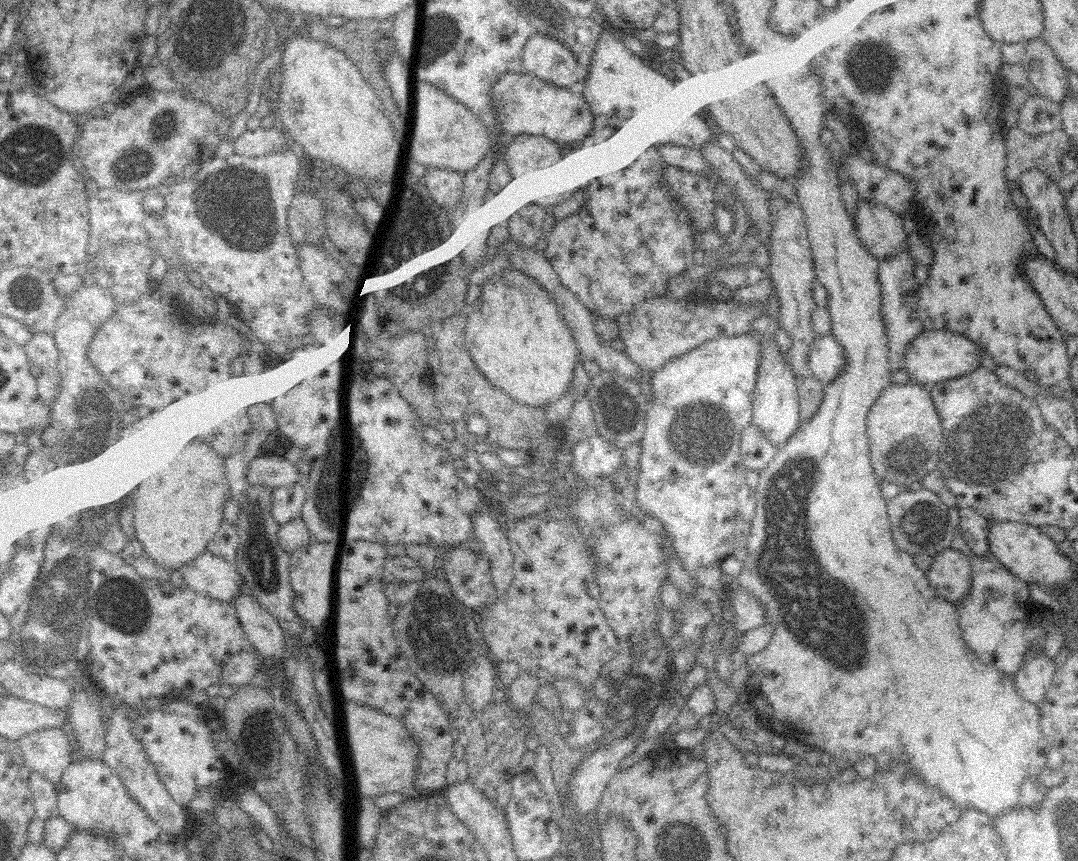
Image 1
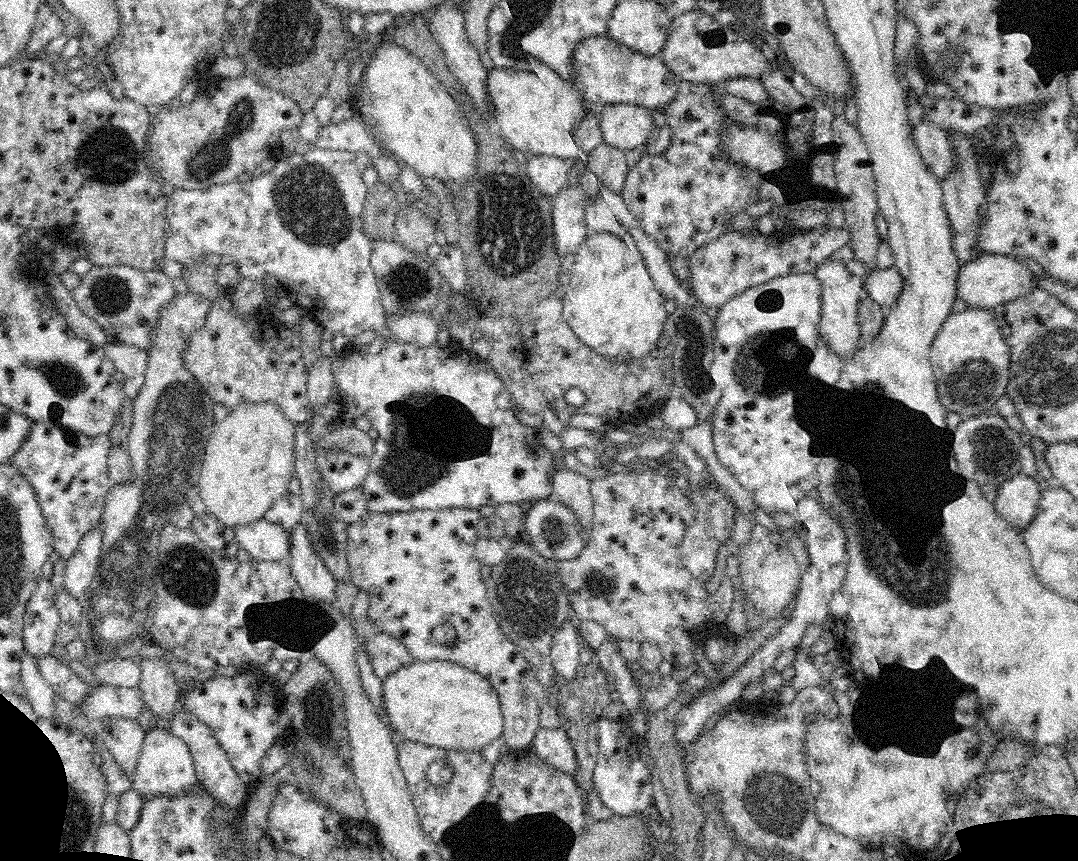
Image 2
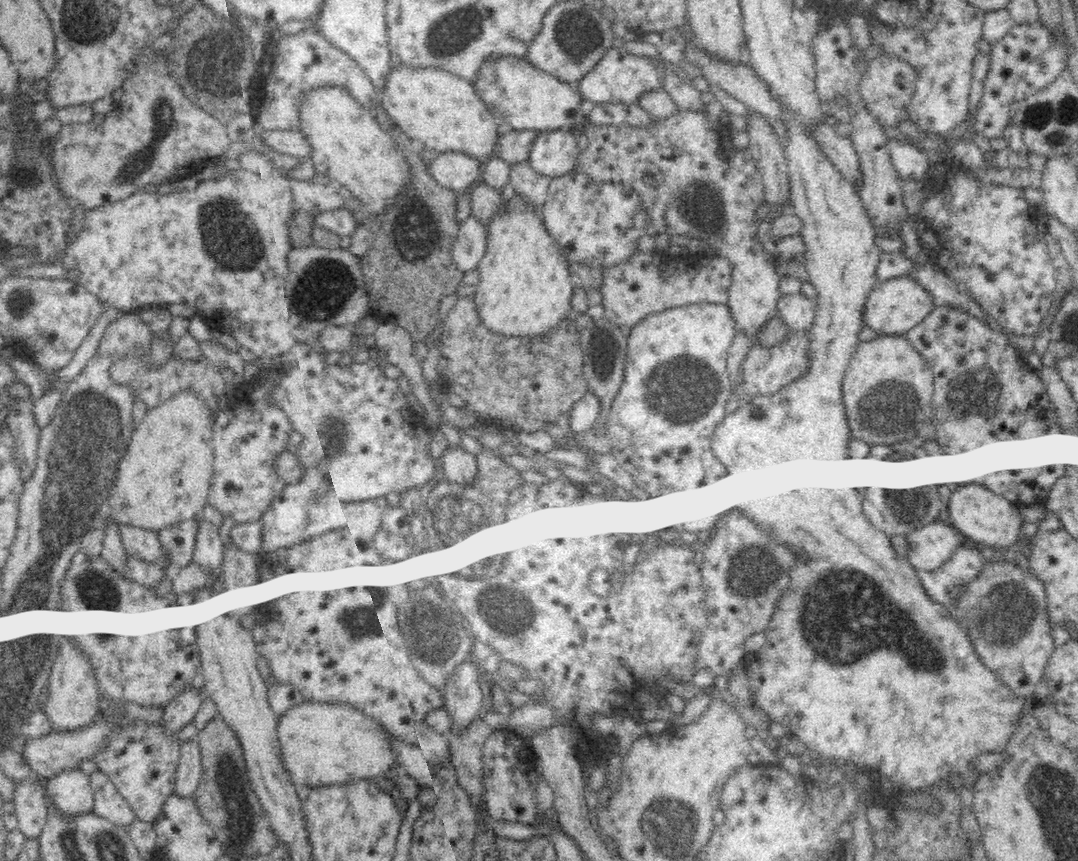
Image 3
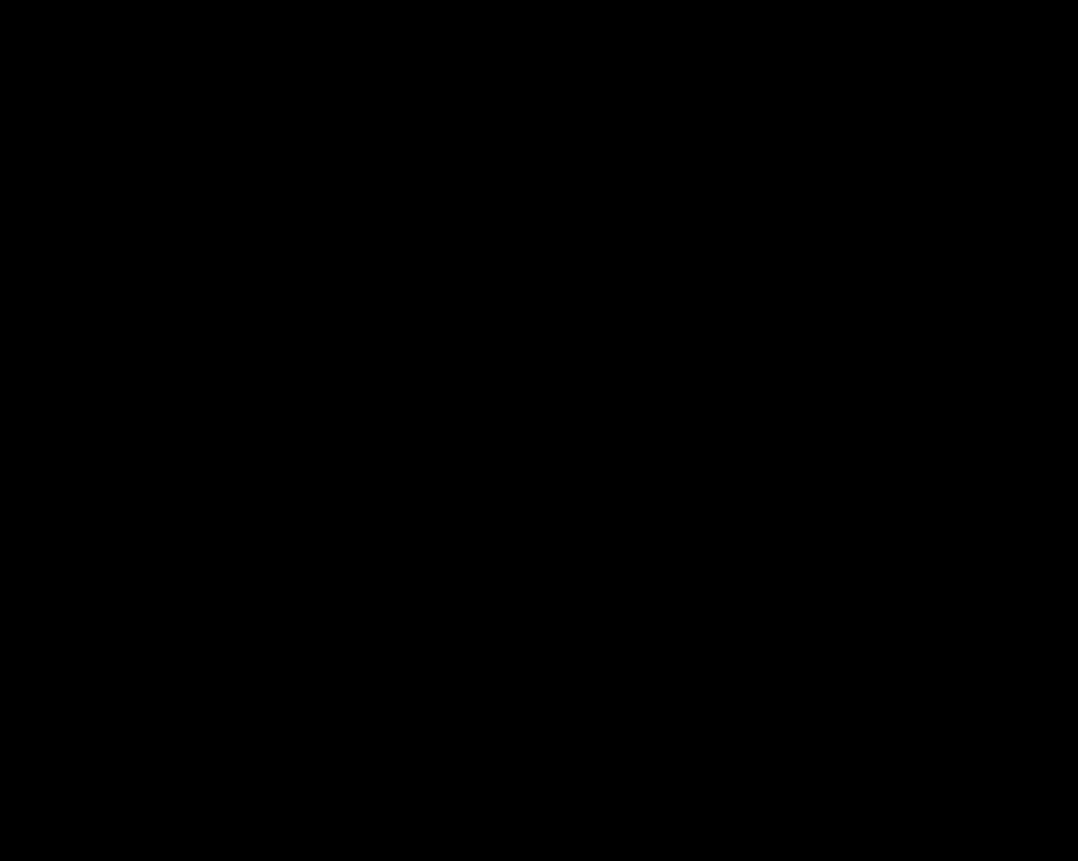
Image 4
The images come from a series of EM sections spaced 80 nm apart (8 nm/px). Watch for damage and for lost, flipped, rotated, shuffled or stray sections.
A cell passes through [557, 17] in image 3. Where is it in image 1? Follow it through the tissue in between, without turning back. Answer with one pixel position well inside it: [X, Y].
[548, 59]

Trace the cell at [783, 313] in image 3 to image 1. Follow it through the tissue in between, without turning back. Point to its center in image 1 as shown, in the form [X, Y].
[826, 359]

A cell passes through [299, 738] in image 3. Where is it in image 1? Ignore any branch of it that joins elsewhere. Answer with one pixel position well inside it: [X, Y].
[364, 753]

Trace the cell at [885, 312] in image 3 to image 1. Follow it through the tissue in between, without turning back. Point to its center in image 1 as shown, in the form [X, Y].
[936, 357]

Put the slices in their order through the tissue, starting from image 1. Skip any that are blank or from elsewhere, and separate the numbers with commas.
1, 2, 3

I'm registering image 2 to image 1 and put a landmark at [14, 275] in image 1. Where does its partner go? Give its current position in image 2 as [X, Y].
[100, 277]

